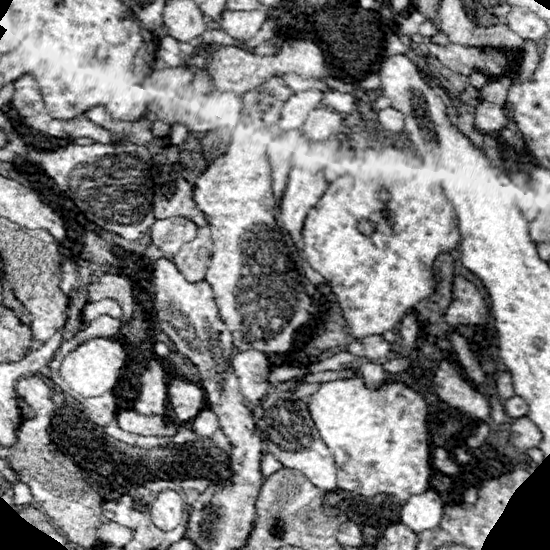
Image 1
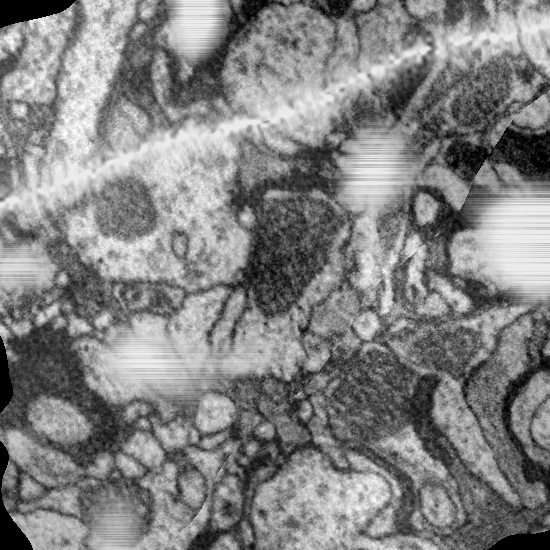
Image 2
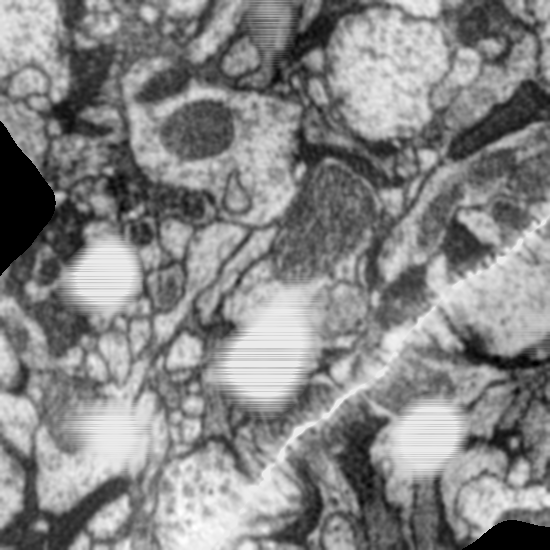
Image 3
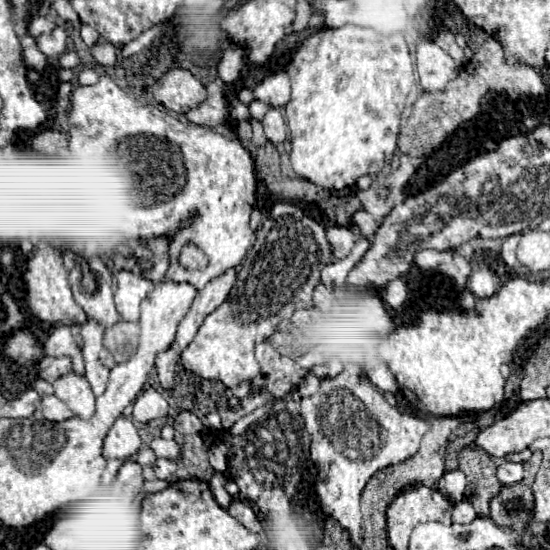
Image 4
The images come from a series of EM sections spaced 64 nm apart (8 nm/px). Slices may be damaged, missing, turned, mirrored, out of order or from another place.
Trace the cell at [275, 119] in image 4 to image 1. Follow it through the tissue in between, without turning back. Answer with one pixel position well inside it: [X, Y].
[374, 348]

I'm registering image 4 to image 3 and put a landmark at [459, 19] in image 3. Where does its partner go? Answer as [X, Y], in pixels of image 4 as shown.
[421, 25]

